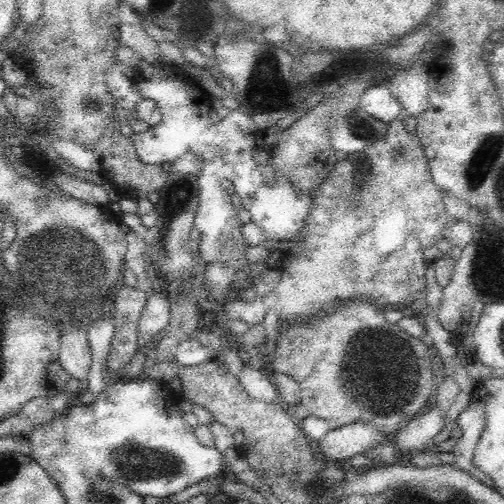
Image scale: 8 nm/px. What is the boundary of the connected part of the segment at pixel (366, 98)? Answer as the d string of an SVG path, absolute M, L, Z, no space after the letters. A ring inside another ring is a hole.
M378 82L366 88L360 96L359 106L386 124L403 112L400 103L390 92L388 82Z

